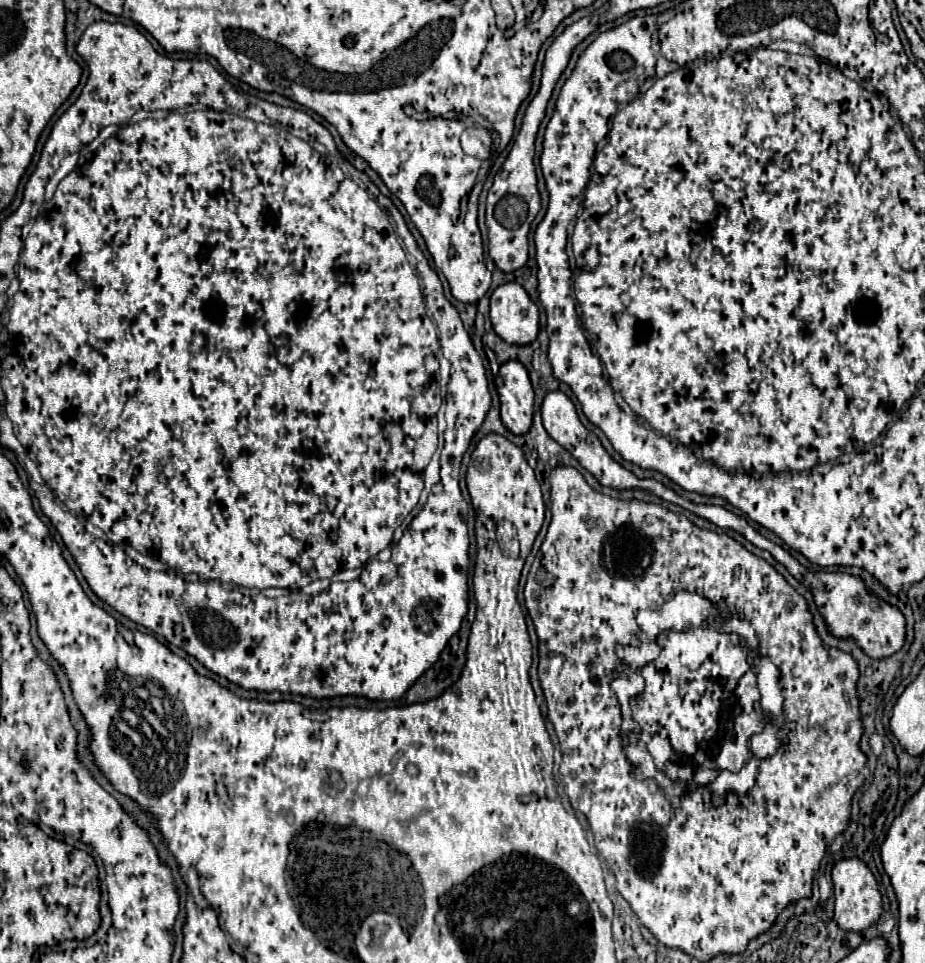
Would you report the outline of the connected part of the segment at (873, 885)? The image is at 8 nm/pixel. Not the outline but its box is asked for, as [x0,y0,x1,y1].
[832,857,882,931]

